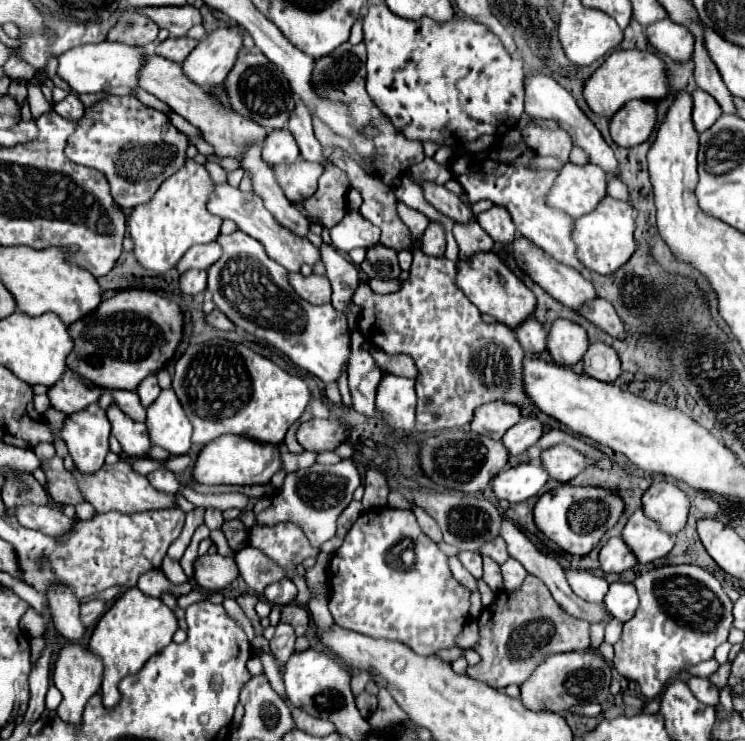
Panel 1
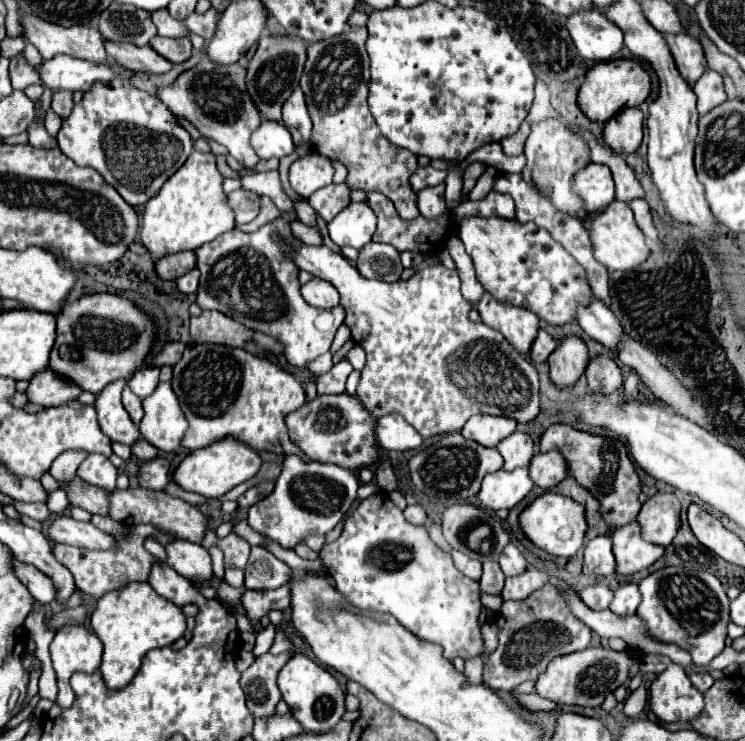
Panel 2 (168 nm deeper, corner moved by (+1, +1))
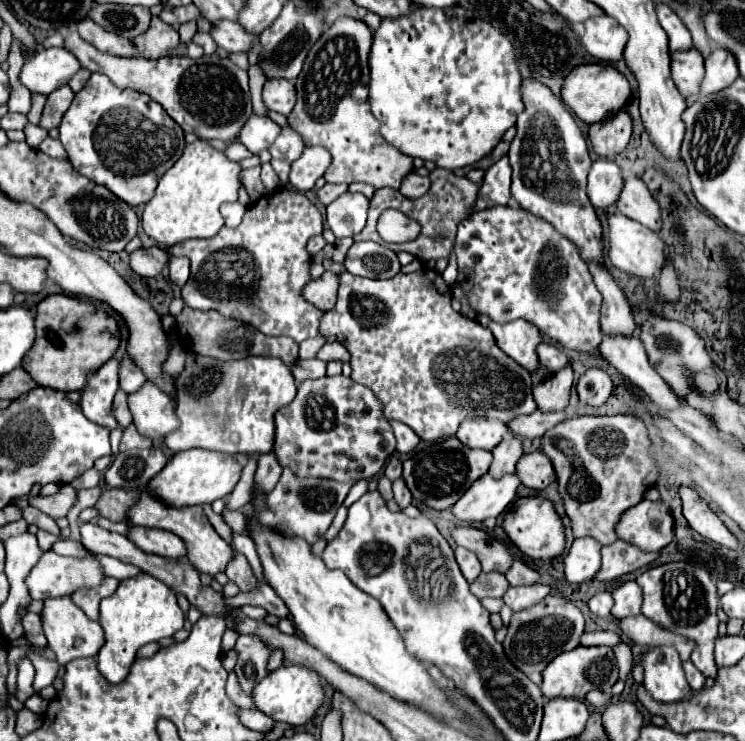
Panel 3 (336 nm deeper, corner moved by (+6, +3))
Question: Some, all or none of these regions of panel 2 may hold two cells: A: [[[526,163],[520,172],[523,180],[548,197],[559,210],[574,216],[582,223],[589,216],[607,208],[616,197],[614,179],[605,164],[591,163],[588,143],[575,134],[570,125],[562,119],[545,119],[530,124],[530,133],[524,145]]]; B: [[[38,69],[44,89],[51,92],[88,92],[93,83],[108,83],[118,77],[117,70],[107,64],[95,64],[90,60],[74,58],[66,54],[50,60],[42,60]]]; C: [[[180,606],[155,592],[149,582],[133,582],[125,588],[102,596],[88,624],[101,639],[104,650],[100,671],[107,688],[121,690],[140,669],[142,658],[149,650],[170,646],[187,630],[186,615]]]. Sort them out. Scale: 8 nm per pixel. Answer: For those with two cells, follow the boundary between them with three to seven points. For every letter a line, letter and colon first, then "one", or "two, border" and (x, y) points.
A: two, border (590, 163), (582, 167), (572, 180), (572, 187), (589, 215)
B: one
C: one

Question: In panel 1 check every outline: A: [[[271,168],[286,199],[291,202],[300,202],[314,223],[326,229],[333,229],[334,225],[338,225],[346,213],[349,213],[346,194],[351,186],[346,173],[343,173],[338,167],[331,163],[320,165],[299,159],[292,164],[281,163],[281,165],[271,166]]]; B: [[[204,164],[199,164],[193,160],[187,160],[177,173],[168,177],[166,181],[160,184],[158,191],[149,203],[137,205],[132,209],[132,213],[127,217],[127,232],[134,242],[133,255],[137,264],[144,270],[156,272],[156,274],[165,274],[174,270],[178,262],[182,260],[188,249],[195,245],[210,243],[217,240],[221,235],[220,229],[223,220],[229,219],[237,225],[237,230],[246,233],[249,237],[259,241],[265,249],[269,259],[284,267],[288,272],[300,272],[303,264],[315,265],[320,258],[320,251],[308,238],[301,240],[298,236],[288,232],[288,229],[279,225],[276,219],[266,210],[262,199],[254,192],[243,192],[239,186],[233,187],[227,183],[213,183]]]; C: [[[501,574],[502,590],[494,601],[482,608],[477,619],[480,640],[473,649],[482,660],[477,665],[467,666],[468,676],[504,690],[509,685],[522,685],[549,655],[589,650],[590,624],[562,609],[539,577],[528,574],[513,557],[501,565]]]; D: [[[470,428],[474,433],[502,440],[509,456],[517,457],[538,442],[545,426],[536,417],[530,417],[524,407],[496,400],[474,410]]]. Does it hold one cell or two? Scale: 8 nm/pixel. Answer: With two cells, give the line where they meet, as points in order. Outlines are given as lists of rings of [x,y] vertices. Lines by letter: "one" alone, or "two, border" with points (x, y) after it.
A: two, border (323, 165), (323, 170), (317, 179), (315, 190), (300, 202)
B: two, border (213, 183), (212, 190), (206, 201), (206, 207), (222, 220)
C: two, border (529, 574), (524, 578), (521, 585), (513, 591), (502, 588)
D: two, border (524, 411), (520, 419), (501, 439)

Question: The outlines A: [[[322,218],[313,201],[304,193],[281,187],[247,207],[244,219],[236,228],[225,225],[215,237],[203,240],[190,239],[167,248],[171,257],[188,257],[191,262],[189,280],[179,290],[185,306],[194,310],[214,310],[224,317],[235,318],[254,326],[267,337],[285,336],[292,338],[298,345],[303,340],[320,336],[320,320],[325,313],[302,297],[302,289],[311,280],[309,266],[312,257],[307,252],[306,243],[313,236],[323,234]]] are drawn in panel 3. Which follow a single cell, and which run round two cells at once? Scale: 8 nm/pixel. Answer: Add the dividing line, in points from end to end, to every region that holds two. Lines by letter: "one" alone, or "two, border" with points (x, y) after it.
A: one

